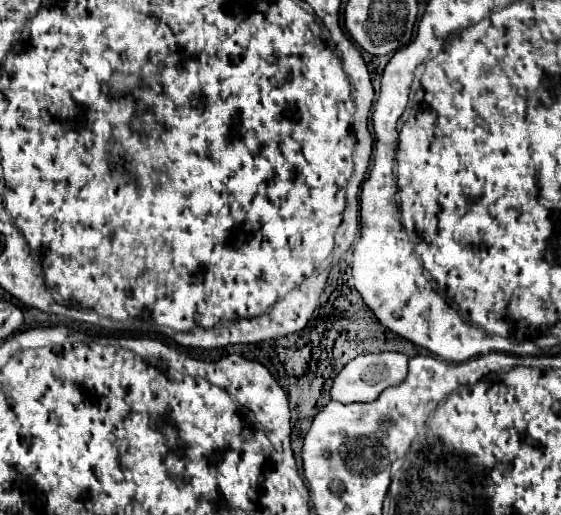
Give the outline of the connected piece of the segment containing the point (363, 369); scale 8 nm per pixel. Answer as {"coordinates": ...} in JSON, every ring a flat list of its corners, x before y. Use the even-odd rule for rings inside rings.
{"coordinates":[[378,353,378,355,360,355,352,359,334,379,332,399,340,403,368,403,376,401,378,395,388,389,400,385,408,375,408,357,404,353]]}

